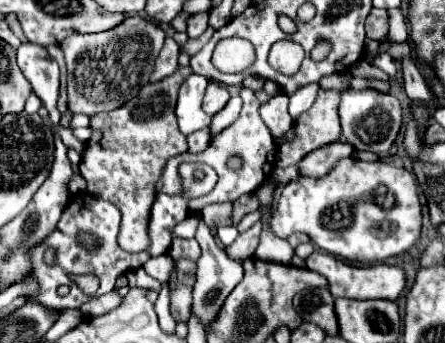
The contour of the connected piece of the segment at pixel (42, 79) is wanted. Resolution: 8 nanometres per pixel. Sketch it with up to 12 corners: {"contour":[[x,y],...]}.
{"contour":[[21,44],[19,68],[59,126],[57,62],[43,46]]}

